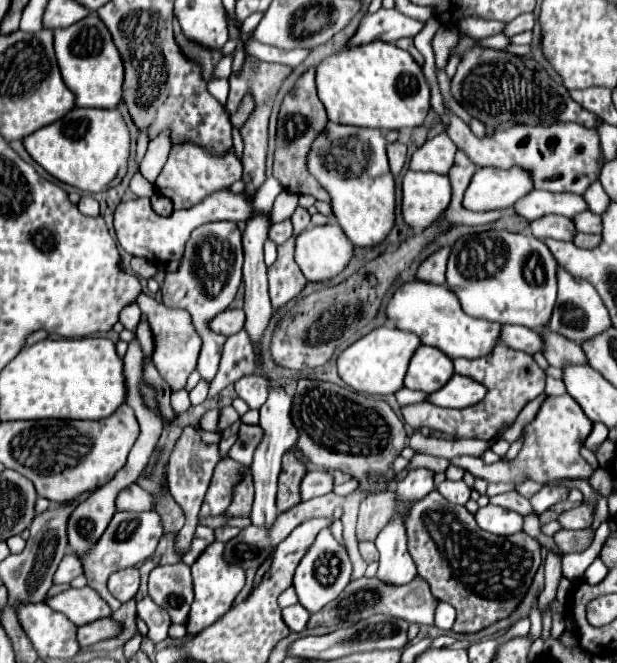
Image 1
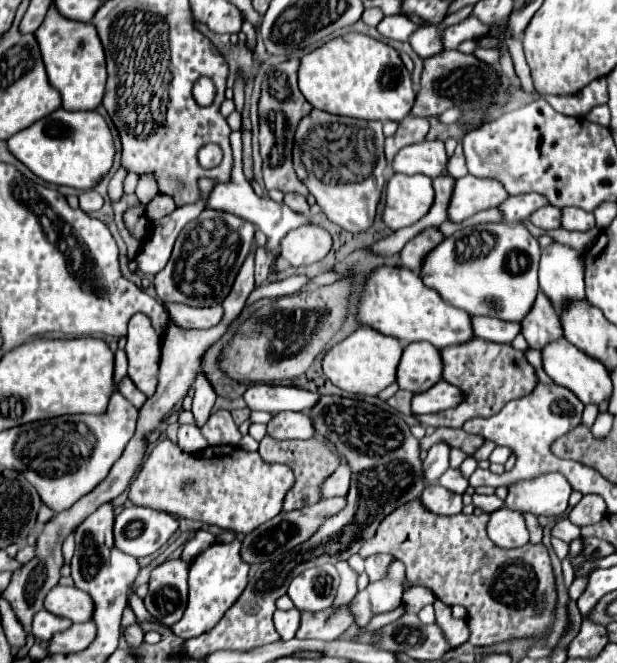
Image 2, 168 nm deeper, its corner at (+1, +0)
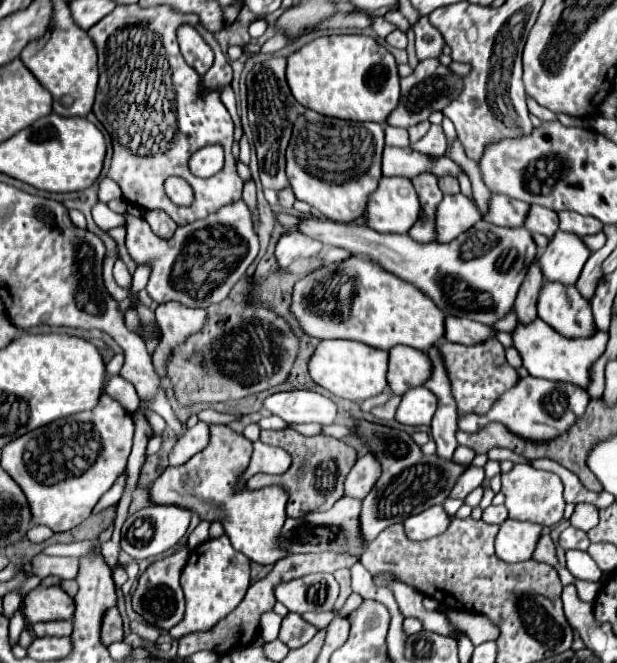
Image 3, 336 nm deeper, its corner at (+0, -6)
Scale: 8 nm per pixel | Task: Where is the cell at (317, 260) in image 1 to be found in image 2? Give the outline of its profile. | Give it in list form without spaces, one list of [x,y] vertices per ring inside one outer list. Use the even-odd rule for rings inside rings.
[[[306,224],[290,230],[280,242],[280,256],[292,266],[310,266],[320,262],[332,250],[332,236],[328,230]]]

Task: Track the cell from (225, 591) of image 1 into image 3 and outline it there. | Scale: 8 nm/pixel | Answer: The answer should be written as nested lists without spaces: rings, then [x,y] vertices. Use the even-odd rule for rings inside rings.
[[[225,534],[215,540],[207,540],[191,550],[181,574],[181,588],[185,592],[185,616],[179,624],[175,624],[175,628],[169,630],[169,634],[177,640],[189,632],[211,630],[243,600],[251,584],[249,572],[249,558],[245,554],[239,554]]]

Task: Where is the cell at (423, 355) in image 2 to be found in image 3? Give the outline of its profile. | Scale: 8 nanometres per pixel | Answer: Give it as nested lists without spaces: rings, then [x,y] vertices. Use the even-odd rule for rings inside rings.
[[[395,346],[389,350],[387,384],[393,394],[405,394],[411,386],[421,386],[429,374],[431,360],[425,352],[409,346]]]

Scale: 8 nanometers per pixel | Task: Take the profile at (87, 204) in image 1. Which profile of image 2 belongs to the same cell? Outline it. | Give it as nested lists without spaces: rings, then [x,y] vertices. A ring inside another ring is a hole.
[[[96,190],[80,192],[78,198],[80,198],[80,208],[82,208],[84,212],[94,212],[94,210],[98,210],[98,208],[104,204],[102,196],[100,196]]]

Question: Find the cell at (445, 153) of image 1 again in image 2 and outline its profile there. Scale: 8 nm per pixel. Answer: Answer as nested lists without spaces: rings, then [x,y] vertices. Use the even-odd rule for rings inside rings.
[[[424,140],[402,148],[392,162],[392,170],[402,174],[426,174],[430,178],[436,178],[444,172],[446,160],[448,154],[442,140]]]

